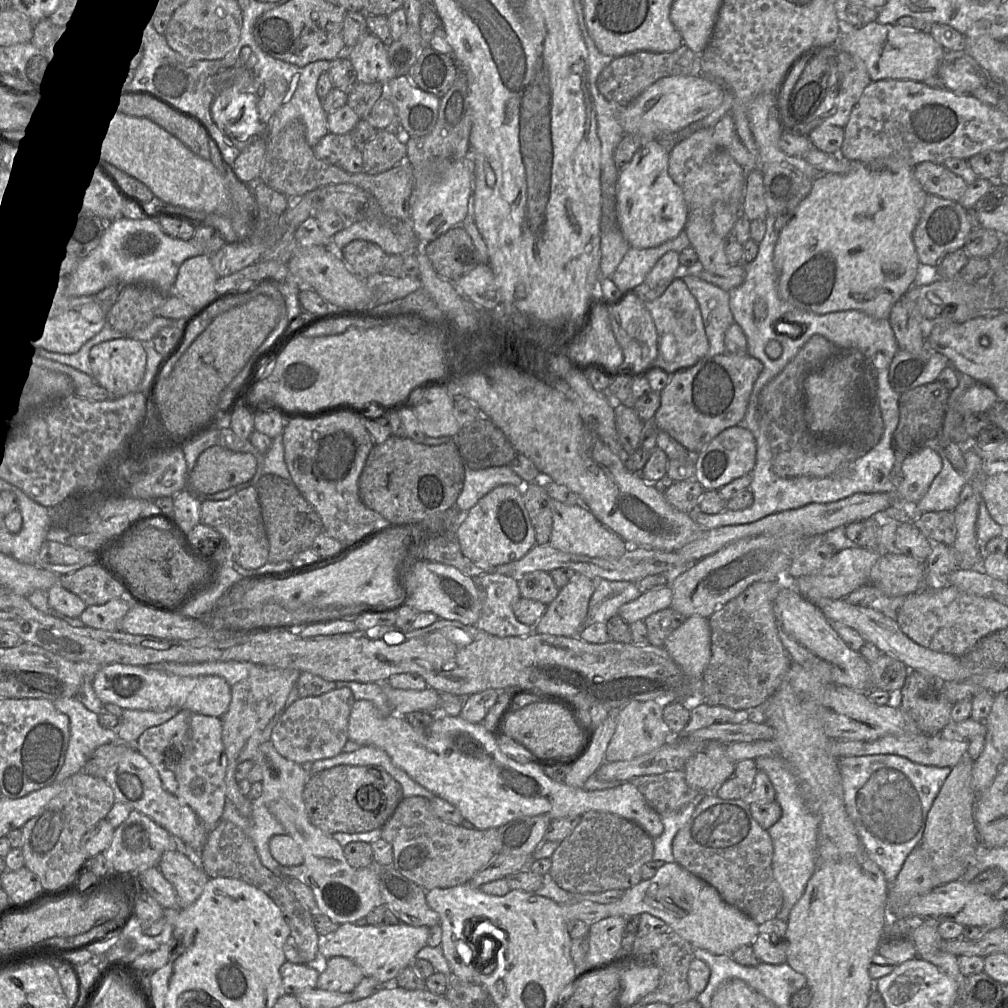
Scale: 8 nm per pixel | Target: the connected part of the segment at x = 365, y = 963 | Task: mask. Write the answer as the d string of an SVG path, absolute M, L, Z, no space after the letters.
M403 922L395 925L363 927L354 923L341 924L330 934L319 935L318 950L326 959L342 956L355 962L366 977L373 977L380 982L394 982L397 975L413 965L417 953L427 946L430 928L413 927Z

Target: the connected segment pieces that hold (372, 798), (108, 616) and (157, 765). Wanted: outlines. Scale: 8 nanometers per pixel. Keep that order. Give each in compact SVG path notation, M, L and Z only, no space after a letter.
M338 765L309 775L303 800L311 823L332 835L369 832L382 826L403 799L400 784L377 766Z
M125 596L112 599L102 605L90 605L79 616L87 627L99 630L119 630L122 619L129 611L132 602Z
M180 710L168 721L146 729L135 749L156 769L164 788L198 815L208 833L212 831L227 803L221 718Z

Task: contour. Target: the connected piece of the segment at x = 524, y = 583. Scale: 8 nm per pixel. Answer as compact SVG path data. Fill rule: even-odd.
M534 571L524 574L518 580L521 597L550 604L558 595L556 586L549 572Z

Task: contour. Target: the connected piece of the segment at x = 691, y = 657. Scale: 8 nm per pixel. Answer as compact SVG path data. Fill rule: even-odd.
M702 616L687 617L665 640L663 648L691 679L698 680L711 658L711 630Z

